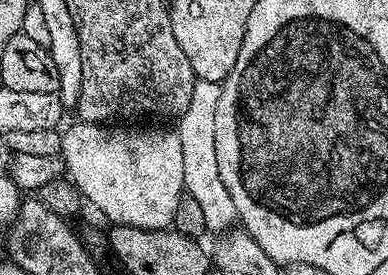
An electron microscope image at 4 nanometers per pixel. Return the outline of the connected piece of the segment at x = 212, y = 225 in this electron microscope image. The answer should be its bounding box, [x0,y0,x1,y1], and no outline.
[177,79,237,233]

